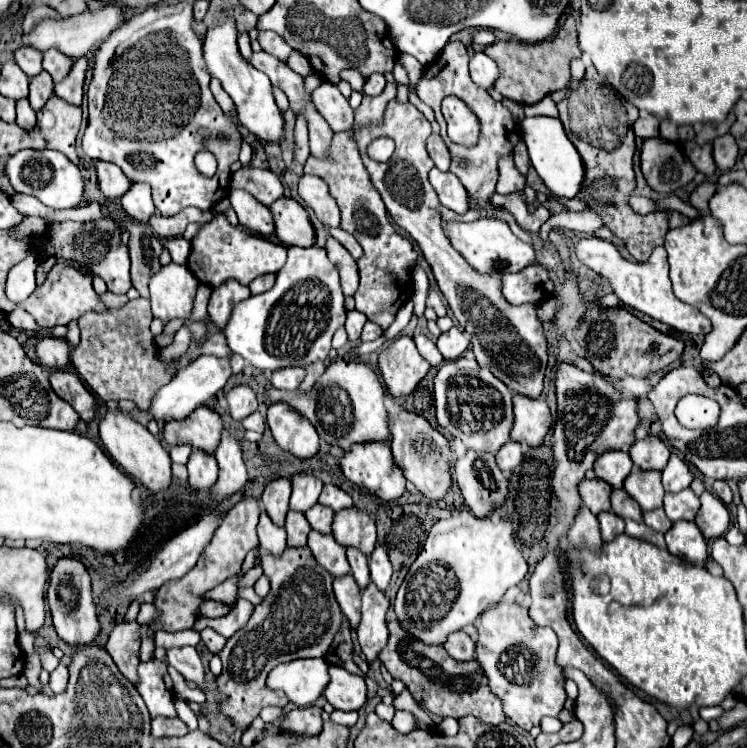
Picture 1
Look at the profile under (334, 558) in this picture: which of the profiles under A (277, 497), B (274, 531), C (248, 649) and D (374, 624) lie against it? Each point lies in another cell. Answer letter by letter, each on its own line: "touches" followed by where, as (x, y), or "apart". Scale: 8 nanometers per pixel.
A: apart
B: apart
C: touches (318, 563)
D: apart

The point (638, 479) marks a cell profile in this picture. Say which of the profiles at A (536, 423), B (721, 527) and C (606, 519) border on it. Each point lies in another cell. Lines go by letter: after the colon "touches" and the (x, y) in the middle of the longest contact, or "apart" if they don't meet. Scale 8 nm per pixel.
A: apart
B: apart
C: apart

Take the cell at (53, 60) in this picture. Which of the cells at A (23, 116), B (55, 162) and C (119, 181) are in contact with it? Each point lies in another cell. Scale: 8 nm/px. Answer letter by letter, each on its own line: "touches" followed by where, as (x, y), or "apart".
A: apart
B: apart
C: apart

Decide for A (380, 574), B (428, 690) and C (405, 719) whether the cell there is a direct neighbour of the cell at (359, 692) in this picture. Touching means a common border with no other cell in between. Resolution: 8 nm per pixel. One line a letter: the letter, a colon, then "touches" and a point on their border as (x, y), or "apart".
A: apart
B: apart
C: apart

